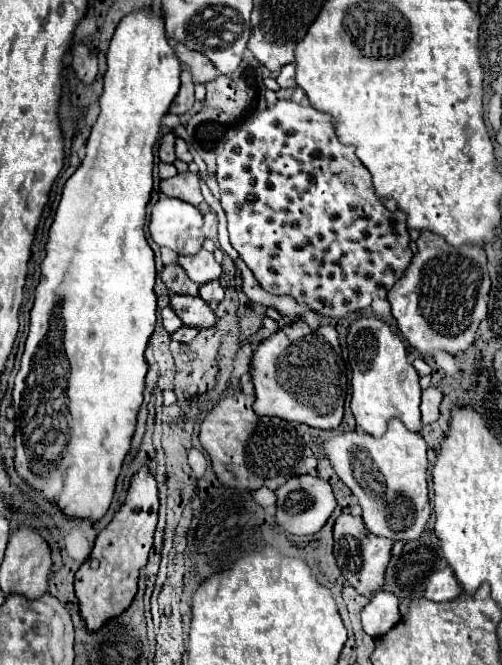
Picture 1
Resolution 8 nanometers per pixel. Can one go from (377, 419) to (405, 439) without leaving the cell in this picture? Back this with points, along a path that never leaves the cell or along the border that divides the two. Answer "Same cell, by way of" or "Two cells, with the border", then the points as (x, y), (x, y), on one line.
Two cells, with the border (357, 427), (368, 432), (371, 436), (381, 437), (387, 431), (389, 420), (391, 418), (398, 418), (409, 430), (415, 432), (422, 431)

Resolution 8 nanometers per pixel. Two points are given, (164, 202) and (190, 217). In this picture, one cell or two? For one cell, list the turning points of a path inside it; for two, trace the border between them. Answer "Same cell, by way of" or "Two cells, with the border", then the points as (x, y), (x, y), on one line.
Same cell, by way of (177, 212)

